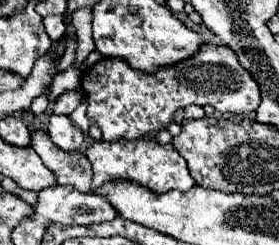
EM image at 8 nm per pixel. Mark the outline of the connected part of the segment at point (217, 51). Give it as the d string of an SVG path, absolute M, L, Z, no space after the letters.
M203 45L197 55L191 59L177 63L175 67L165 67L163 71L157 71L155 75L141 75L141 71L131 71L121 59L101 59L93 67L83 71L83 83L81 89L87 93L87 117L89 121L97 123L103 131L103 139L115 141L119 137L125 139L139 139L145 135L155 135L161 129L167 129L173 121L177 109L187 105L211 105L219 113L231 113L231 115L247 115L255 113L261 103L261 91L257 81L251 77L247 69L241 67L235 51L231 51L225 45Z

